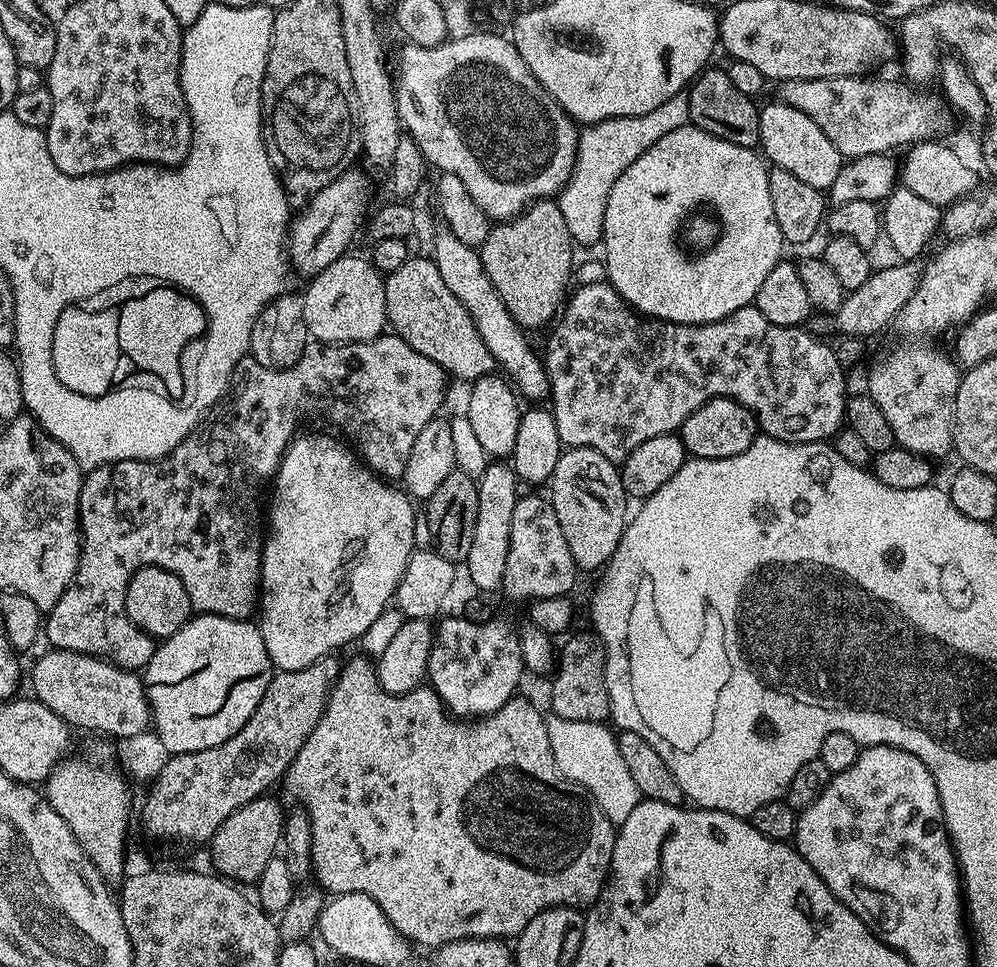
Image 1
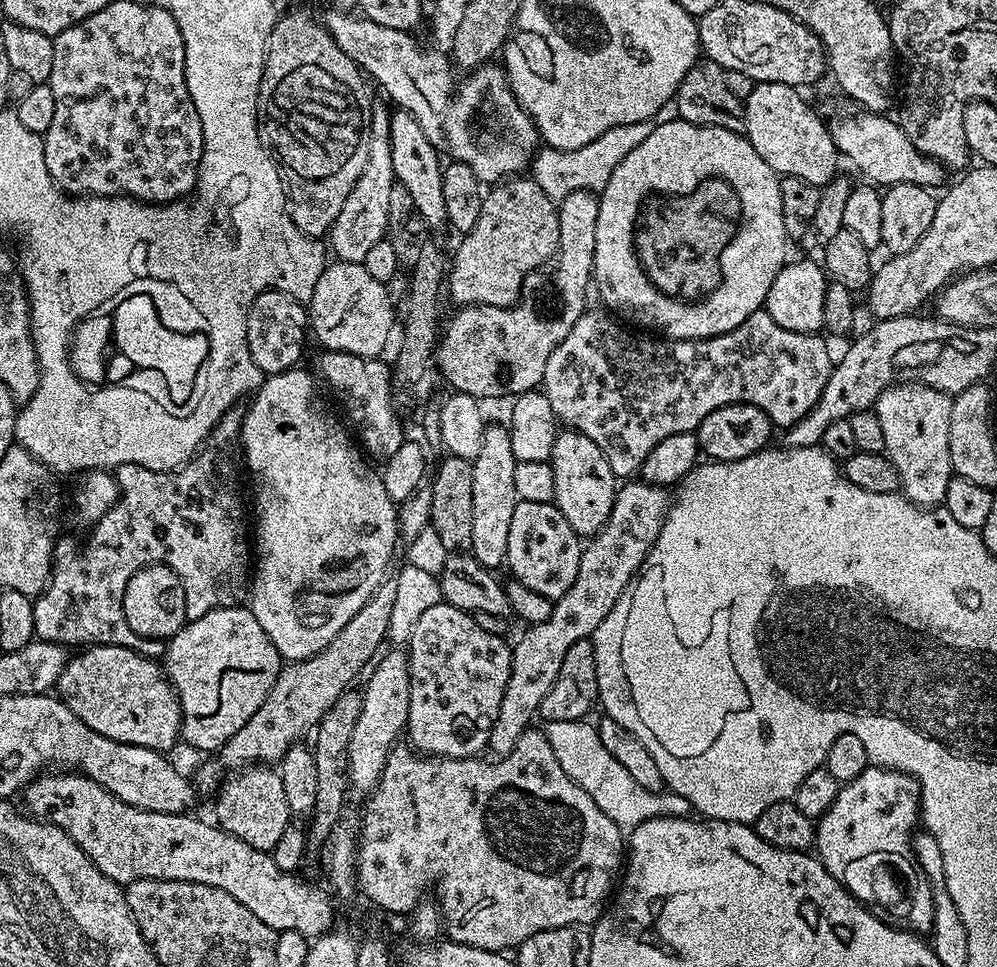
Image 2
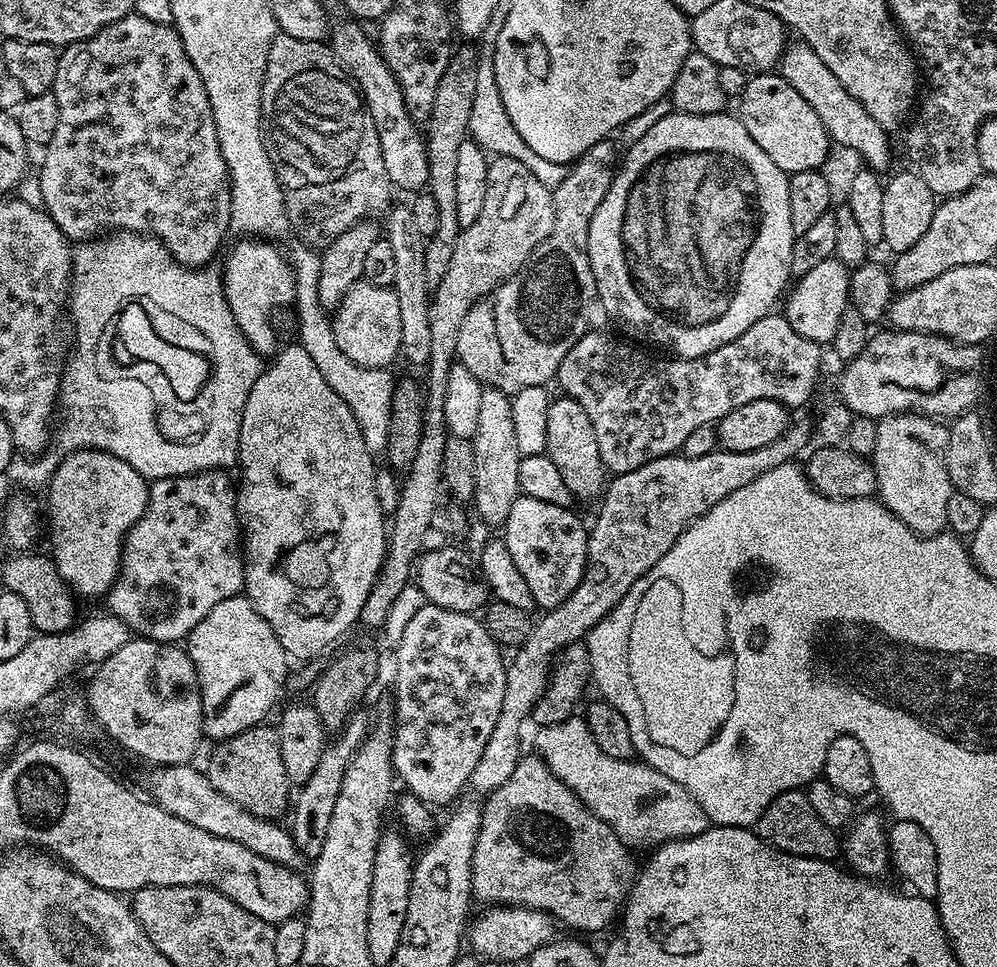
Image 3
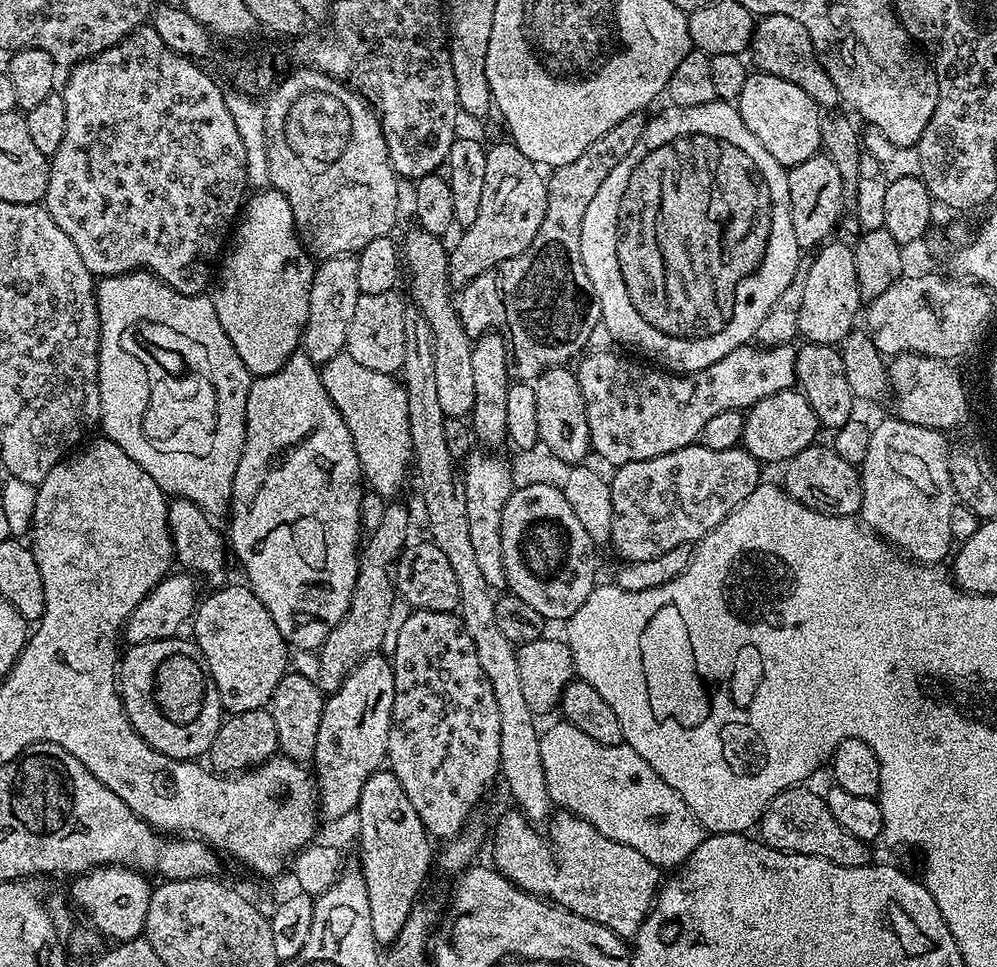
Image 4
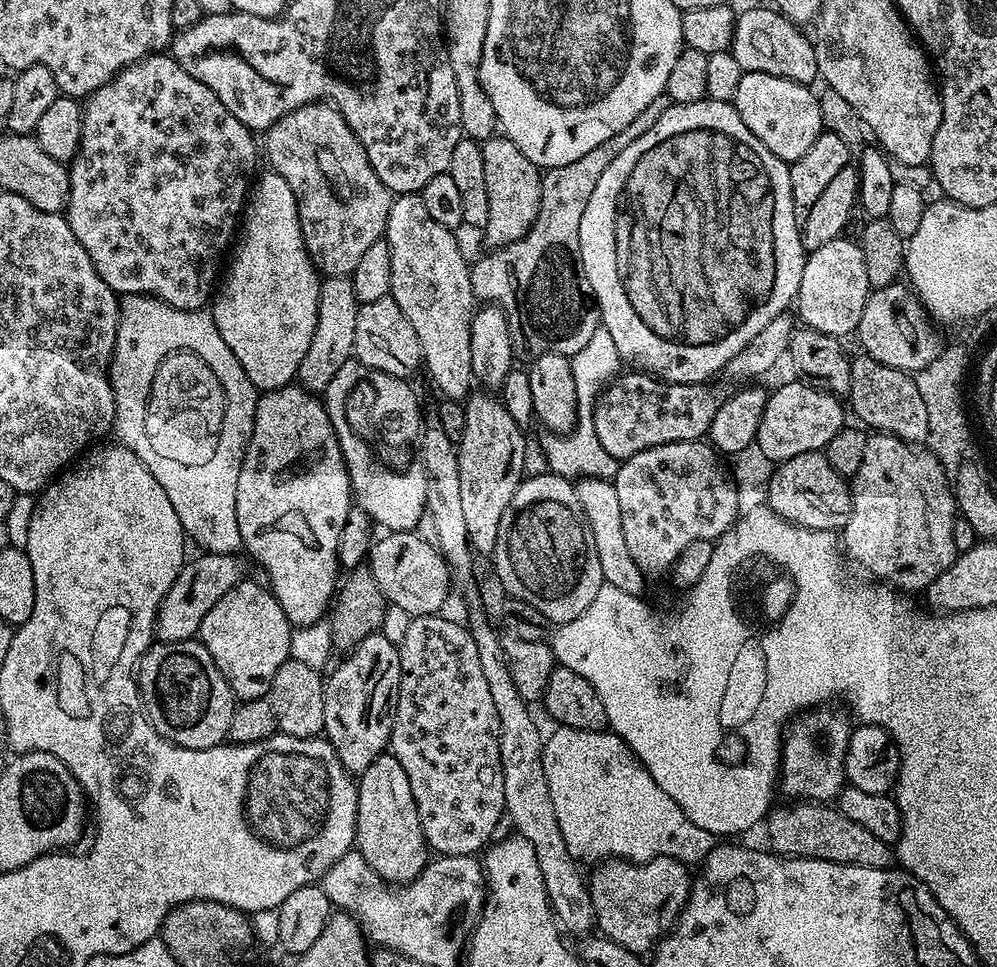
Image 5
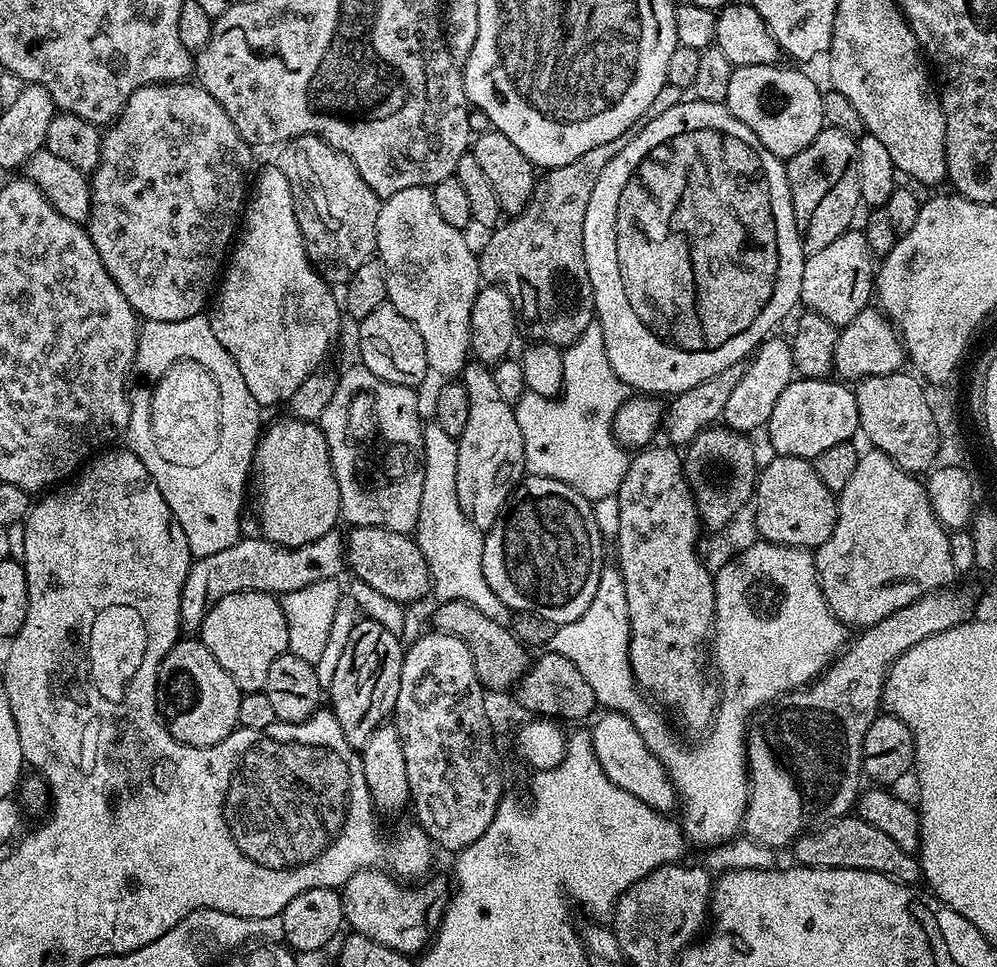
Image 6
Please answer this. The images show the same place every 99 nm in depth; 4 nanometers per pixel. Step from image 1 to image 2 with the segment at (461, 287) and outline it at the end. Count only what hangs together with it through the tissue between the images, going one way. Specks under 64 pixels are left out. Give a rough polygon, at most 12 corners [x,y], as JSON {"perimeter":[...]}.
{"perimeter":[[409,112],[391,113],[396,182],[431,228],[449,227],[441,153]]}

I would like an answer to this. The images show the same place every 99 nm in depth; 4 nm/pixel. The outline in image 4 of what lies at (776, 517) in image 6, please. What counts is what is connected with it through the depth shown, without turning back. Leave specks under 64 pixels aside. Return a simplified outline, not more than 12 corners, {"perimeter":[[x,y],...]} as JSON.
{"perimeter":[[817,442],[783,465],[810,510],[855,517],[860,469]]}

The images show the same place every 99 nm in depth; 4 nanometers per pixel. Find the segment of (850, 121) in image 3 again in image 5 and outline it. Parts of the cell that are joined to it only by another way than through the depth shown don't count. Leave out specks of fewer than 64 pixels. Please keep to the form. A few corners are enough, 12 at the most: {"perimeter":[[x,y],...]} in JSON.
{"perimeter":[[775,7],[736,16],[745,72],[811,85],[816,46]]}

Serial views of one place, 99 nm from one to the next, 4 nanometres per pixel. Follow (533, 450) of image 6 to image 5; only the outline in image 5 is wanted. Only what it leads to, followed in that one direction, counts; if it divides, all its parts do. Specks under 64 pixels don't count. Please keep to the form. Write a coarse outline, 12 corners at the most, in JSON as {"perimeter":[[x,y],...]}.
{"perimeter":[[610,330],[570,357],[579,419],[548,434],[549,473],[604,479],[618,462],[598,442],[592,410],[622,361]]}

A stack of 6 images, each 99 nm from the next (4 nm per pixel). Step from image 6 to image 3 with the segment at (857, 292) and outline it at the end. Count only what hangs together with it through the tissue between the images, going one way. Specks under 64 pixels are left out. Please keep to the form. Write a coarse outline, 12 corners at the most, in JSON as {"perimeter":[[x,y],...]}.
{"perimeter":[[833,258],[791,285],[782,314],[831,345],[850,307],[850,269]]}

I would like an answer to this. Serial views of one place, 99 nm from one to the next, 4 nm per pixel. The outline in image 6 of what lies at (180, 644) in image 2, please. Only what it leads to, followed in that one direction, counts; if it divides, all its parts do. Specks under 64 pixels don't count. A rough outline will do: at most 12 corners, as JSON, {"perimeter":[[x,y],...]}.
{"perimeter":[[239,592],[206,614],[198,639],[241,693],[263,692],[288,651],[270,592]]}

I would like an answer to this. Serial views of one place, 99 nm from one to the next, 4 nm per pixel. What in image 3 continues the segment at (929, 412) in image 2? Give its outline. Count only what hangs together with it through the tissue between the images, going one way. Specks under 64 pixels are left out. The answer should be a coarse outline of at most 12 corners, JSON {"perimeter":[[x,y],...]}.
{"perimeter":[[885,416],[870,458],[880,503],[939,536],[954,491],[948,428]]}

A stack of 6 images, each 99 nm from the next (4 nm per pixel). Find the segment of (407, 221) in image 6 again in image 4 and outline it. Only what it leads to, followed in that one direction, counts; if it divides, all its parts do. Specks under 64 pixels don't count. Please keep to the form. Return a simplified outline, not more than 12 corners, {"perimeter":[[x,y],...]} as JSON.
{"perimeter":[[412,226],[402,239],[411,303],[434,330],[445,417],[474,406],[469,336],[448,281],[444,240]]}

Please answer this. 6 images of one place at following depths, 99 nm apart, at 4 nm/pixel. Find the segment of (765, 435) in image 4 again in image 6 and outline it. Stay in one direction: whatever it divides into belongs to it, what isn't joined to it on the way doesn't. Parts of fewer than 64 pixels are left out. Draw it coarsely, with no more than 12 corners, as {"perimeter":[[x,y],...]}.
{"perimeter":[[796,378],[766,425],[777,456],[812,460],[860,432],[855,391]]}

